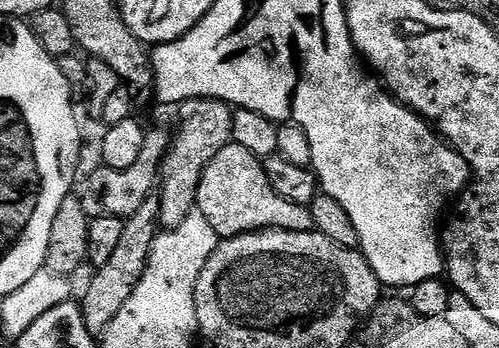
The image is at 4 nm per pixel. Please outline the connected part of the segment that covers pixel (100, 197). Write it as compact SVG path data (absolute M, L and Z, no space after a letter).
M163 128L150 129L145 138L145 146L141 146L141 155L129 170L113 170L106 166L99 169L87 180L87 185L81 191L81 199L88 217L93 216L121 216L128 217L137 214L141 202L153 195L157 181L161 176L163 159L167 156L172 137Z

